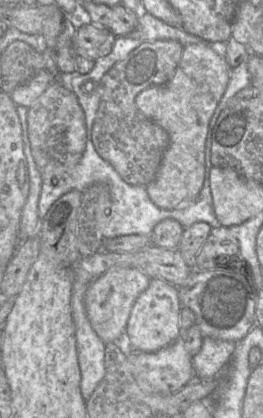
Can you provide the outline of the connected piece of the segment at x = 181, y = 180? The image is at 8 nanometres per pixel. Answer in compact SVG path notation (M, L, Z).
M208 42L184 47L172 78L163 85L142 90L135 98L138 110L162 127L169 137L155 178L147 185L150 200L164 210L194 200L205 177L205 142L209 121L223 96L231 74L221 49Z

